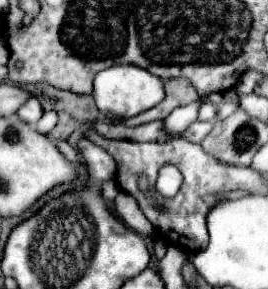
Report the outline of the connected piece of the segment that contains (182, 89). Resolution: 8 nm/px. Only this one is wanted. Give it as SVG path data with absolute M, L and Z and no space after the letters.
M171 78L171 80L167 80L165 82L165 92L167 92L167 96L165 96L165 100L161 104L157 104L155 108L125 120L125 124L127 126L139 126L139 124L145 124L145 122L151 122L151 120L167 118L177 106L185 106L185 104L191 104L191 102L197 100L195 88L185 78Z

